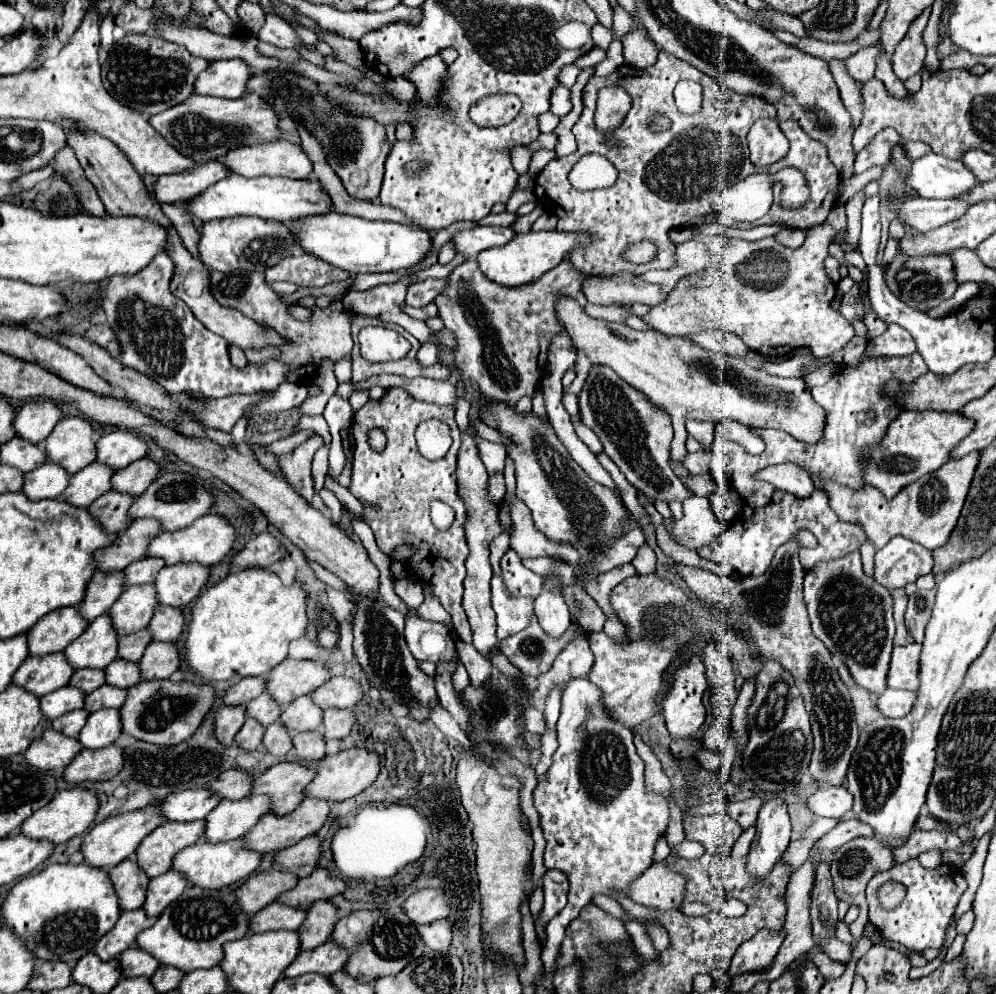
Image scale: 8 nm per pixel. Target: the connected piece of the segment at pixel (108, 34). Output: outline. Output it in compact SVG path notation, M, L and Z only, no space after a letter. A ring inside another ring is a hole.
M108 11L108 17L104 17L102 25L100 25L100 37L102 37L102 45L110 47L114 43L112 39L112 31L114 31L114 11Z

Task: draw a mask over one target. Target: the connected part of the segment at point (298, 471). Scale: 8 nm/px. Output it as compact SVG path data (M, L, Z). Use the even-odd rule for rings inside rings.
M314 433L302 445L298 445L294 451L290 451L286 455L278 455L278 463L280 463L280 471L282 471L284 479L308 503L312 503L312 495L316 493L314 483L312 483L312 475L310 475L310 465L312 465L314 453L322 445L324 445L322 437Z

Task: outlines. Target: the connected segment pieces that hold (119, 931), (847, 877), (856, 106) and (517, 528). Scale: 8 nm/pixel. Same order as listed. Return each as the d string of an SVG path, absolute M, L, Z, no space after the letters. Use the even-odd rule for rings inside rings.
M136 909L136 911L122 911L120 919L116 921L114 929L110 929L98 943L94 953L102 959L102 961L110 961L114 957L118 957L120 953L124 953L136 939L136 935L148 927L152 927L156 923L156 919L150 919L144 915L144 909Z
M852 839L846 845L842 845L836 855L830 861L830 873L832 873L832 881L834 881L834 889L838 899L848 901L850 905L858 905L860 915L858 919L850 925L850 933L854 939L864 937L864 929L868 923L868 905L866 905L866 897L864 897L864 889L866 883L874 877L876 871L886 871L894 867L894 855L892 849L884 849L884 845L876 843L874 839Z
M830 61L830 71L834 75L834 81L840 89L842 101L852 117L852 127L856 129L858 123L862 121L862 93L860 93L860 85L856 85L856 81L846 73L846 67L842 61Z
M516 495L510 497L510 517L512 517L510 547L518 553L520 559L554 557L570 565L576 565L576 561L580 561L580 553L572 545L552 543L536 529L530 509L524 505L524 501L516 499Z

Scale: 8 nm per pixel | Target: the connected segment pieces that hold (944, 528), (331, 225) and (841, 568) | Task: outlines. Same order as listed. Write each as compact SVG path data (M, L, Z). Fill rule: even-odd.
M972 451L962 459L950 459L940 469L936 469L936 471L928 473L926 477L920 477L918 481L908 485L894 499L886 499L884 493L880 493L872 485L864 485L864 489L852 491L838 483L824 483L824 489L830 493L830 507L834 509L834 513L842 521L860 525L866 531L868 539L876 545L876 549L884 547L894 535L908 537L908 539L924 545L926 549L936 549L948 541L948 537L960 517L960 511L962 511L966 493L970 489L972 477L976 473L978 461L980 461L978 451ZM938 481L944 491L940 505L938 505Z
M336 211L300 219L296 225L300 247L348 273L388 273L408 271L422 263L432 251L432 235L416 225L368 221L340 215Z
M860 551L808 569L804 577L804 601L812 631L832 655L848 665L854 681L874 695L884 693L888 687L888 665L894 639L892 599L884 585L878 585L872 577L862 573Z

